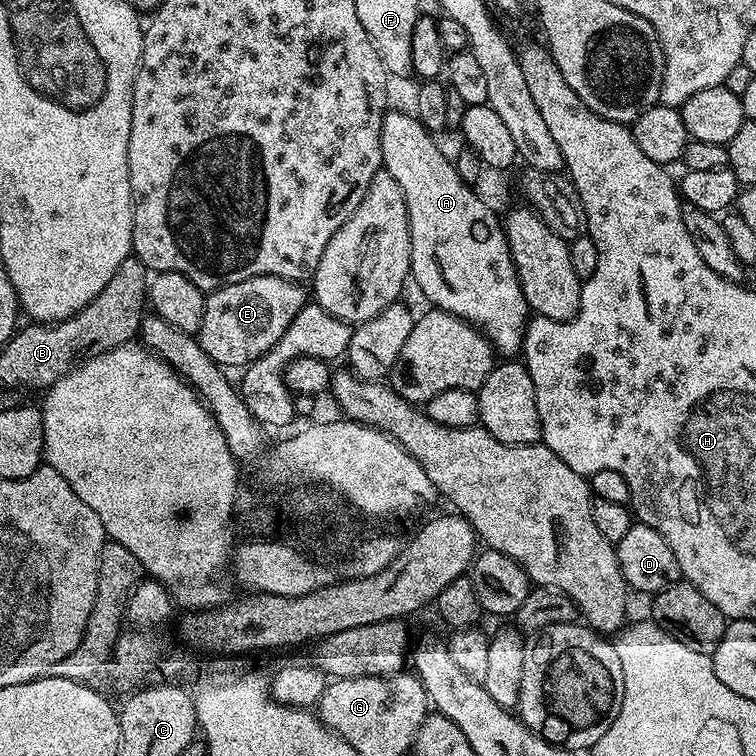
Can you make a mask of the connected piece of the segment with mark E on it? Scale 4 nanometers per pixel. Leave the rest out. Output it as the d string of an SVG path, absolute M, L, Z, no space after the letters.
M255 276L246 282L234 282L225 288L217 288L204 298L204 313L198 339L202 350L215 364L225 369L243 369L253 364L259 356L265 356L282 338L282 334L294 322L294 318L306 303L303 283L283 280L277 276Z

